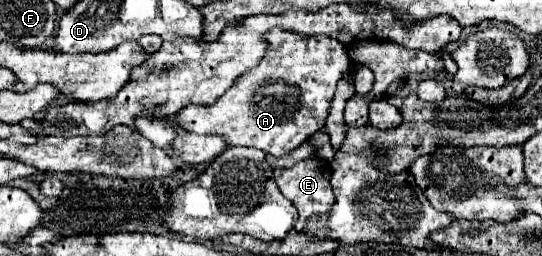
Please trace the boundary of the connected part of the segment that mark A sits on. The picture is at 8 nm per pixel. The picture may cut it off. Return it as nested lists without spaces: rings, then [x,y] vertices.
[[[275,27],[265,35],[269,43],[257,67],[239,77],[213,105],[189,105],[175,115],[177,127],[197,135],[221,135],[227,145],[255,147],[273,157],[291,153],[325,127],[337,81],[349,73],[347,49],[331,37],[305,37]]]

